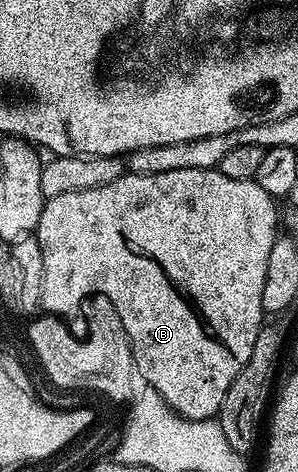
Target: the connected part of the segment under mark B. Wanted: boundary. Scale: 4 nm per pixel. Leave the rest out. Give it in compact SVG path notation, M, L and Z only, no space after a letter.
M217 168L161 171L159 175L135 175L127 171L122 177L115 179L115 183L103 183L103 187L91 187L87 191L67 191L67 195L48 198L35 230L37 242L43 251L43 293L40 308L46 314L69 319L77 308L82 308L81 300L84 297L89 297L92 293L102 293L106 297L104 300L113 307L122 321L140 380L155 387L155 391L159 391L159 395L163 395L165 402L181 417L192 421L216 418L221 412L221 404L231 383L235 383L235 375L239 375L247 359L251 359L255 339L259 339L259 331L267 321L263 307L263 283L267 280L267 259L271 256L271 247L279 235L277 205L278 202L267 195L263 187L259 187L256 179L227 179L227 175L223 175Z

